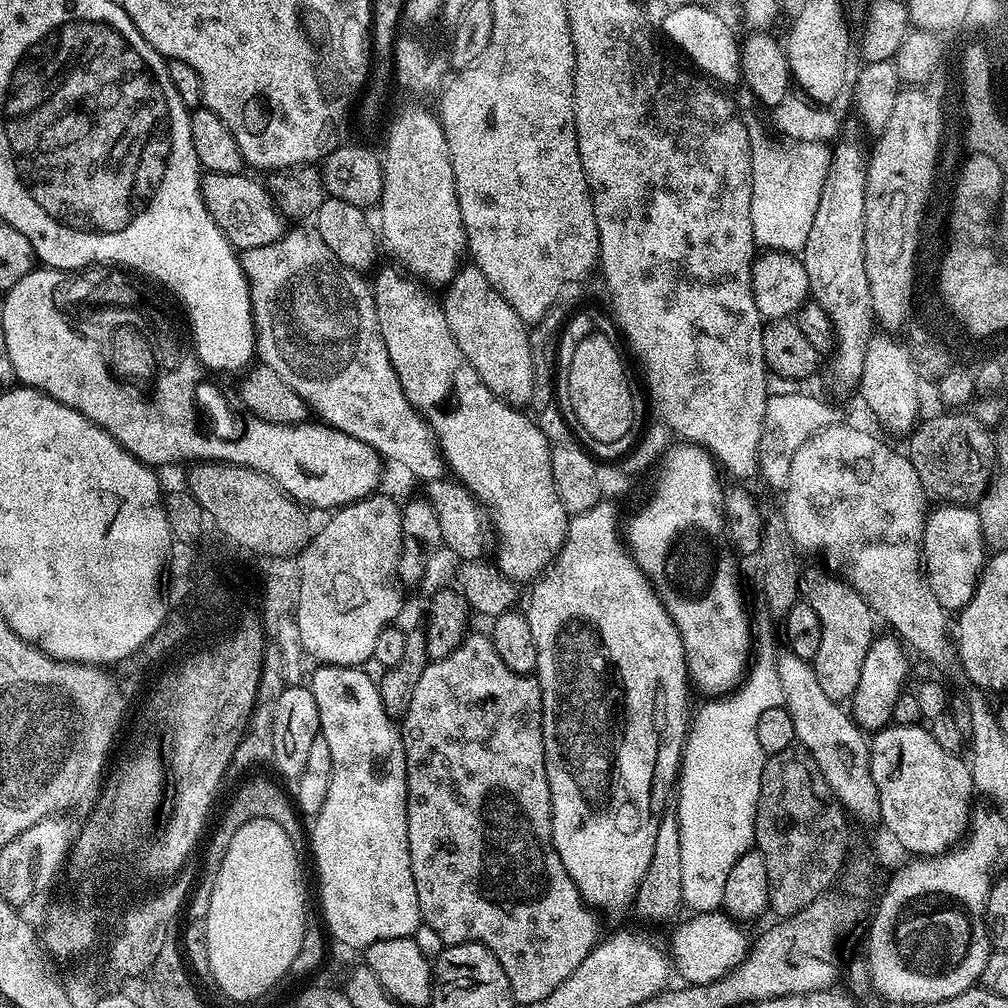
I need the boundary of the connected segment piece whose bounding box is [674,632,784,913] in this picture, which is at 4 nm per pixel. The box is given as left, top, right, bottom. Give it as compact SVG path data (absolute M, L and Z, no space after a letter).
M764 632L756 640L757 652L754 658L754 665L749 669L747 678L740 686L739 690L723 697L709 699L696 714L691 717L688 739L684 744L684 754L680 761L680 770L678 773L678 796L680 792L680 801L674 804L676 817L680 823L680 838L682 840L682 898L684 899L683 907L691 910L693 913L698 912L715 912L724 903L724 895L726 894L726 878L733 868L734 862L738 862L738 858L742 858L742 854L746 854L753 847L756 838L756 803L758 802L758 794L760 793L760 783L762 782L762 770L764 769L765 755L762 746L758 746L758 714L762 714L762 710L770 710L771 708L779 708L784 702L784 691L782 690L782 681L778 679L778 670L776 669L776 657L778 655L778 647L776 648L776 640L770 633Z

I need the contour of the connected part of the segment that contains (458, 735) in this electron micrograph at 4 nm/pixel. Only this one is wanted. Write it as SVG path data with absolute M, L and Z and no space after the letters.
M465 635L464 641L456 649L452 651L446 658L434 660L428 663L426 670L422 670L422 678L418 678L418 687L414 690L414 698L410 698L410 710L406 710L406 714L402 718L402 735L404 737L404 753L406 754L406 790L408 791L408 845L410 846L410 866L414 874L414 886L418 890L418 906L420 907L421 921L430 929L434 930L434 934L438 934L438 938L442 938L442 942L447 946L450 944L481 944L486 946L494 954L494 958L498 958L498 962L502 966L502 970L506 970L506 978L510 982L510 990L512 991L512 999L517 1005L527 1006L530 1002L542 1002L542 998L546 998L550 994L554 994L554 990L558 990L558 986L562 986L562 982L566 982L566 978L570 978L570 974L574 974L574 970L578 970L578 966L586 958L586 954L594 951L598 944L598 935L596 936L596 920L593 909L589 908L580 896L580 891L574 886L574 882L570 878L570 874L566 874L566 866L562 866L562 858L558 858L558 850L552 841L552 795L550 794L550 786L546 778L546 762L544 761L544 739L542 738L542 694L540 693L540 683L536 681L535 675L520 676L516 672L510 670L506 666L506 662L502 662L502 658L498 658L498 650L494 650L491 639L487 635L472 636Z

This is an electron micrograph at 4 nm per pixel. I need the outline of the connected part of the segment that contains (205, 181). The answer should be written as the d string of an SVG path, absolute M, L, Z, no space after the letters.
M204 172L200 181L200 193L204 199L206 210L214 218L214 222L222 230L222 234L237 250L247 250L264 246L280 239L286 231L285 221L276 209L267 187L240 172L234 174L218 174Z

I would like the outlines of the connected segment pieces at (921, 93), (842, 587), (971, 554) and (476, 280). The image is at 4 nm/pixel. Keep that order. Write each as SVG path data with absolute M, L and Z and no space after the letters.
M919 87L901 91L894 102L894 110L884 129L878 133L880 145L867 157L866 206L864 207L864 262L866 278L870 282L872 315L887 328L896 328L907 307L908 290L914 285L912 274L916 268L916 247L920 244L920 223L924 220L924 203L932 192L932 158L935 156L939 120L936 108L929 103L929 93Z
M832 574L825 577L825 580L818 581L809 592L808 589L806 592L806 603L814 606L814 614L818 614L818 622L822 622L822 642L818 646L814 667L818 683L822 685L826 698L844 702L854 694L858 686L858 677L862 675L862 662L866 662L866 650L870 650L874 639L874 631L872 632L874 613L872 607L862 598L862 594L858 594L858 590L854 590L845 580Z
M943 505L936 512L929 513L924 526L924 575L928 577L930 590L934 590L934 598L942 602L945 610L959 610L966 607L974 594L976 584L980 581L980 571L986 559L986 545L981 530L980 515L971 507L963 505Z
M475 266L461 267L448 285L445 296L442 296L442 307L446 314L446 323L450 326L450 334L454 334L454 342L462 349L462 354L470 358L470 366L478 370L478 378L486 382L486 386L499 400L504 400L513 406L531 405L534 394L534 362L532 361L532 341L526 322L512 307L494 286Z

